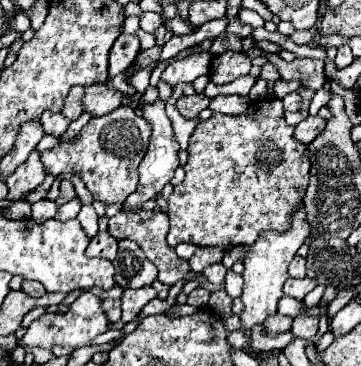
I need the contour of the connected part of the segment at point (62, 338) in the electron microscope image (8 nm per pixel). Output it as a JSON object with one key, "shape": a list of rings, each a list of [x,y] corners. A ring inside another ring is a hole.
{"shape":[[[84,292],[72,306],[68,314],[44,314],[38,320],[32,322],[32,326],[26,330],[22,344],[26,348],[34,348],[34,346],[42,346],[42,348],[52,348],[52,346],[88,346],[98,334],[110,330],[110,320],[106,318],[104,310],[102,310],[102,300],[98,296],[94,296],[92,292]]]}

